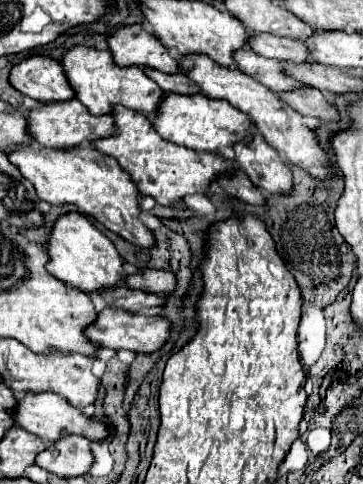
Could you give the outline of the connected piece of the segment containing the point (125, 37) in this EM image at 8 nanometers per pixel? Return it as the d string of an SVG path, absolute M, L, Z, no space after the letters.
M126 25L108 37L108 49L118 65L150 65L154 69L178 71L176 57L142 25Z

